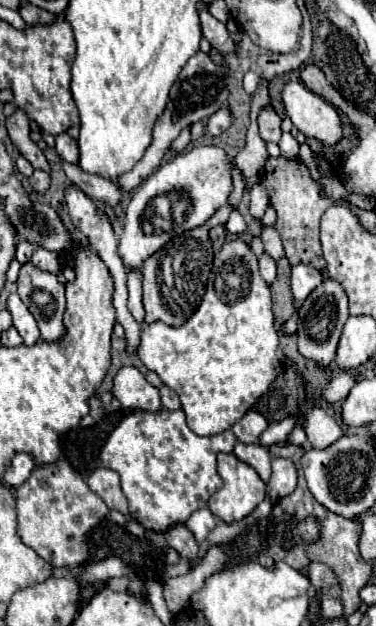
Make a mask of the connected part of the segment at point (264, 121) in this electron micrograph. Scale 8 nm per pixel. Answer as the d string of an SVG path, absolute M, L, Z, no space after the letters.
M272 105L264 107L260 113L258 113L258 129L260 129L260 137L266 141L266 143L278 143L280 141L280 123L282 119L276 115L276 111L272 109Z

